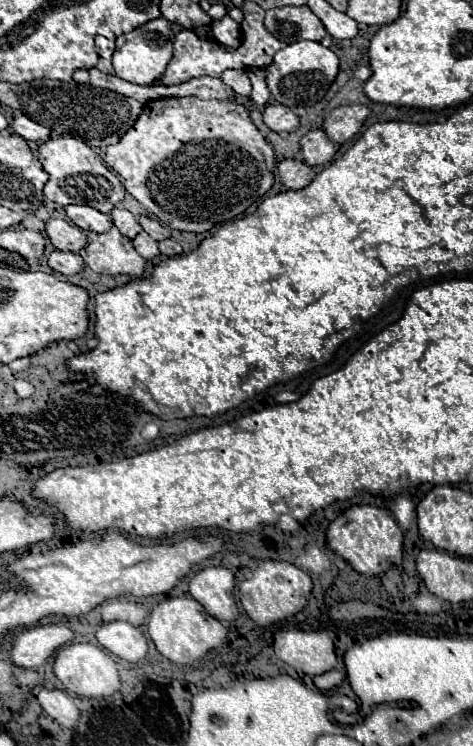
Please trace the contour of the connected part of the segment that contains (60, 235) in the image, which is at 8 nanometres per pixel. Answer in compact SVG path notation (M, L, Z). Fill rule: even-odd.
M50 219L46 221L46 235L50 237L52 245L58 251L72 251L78 253L86 247L86 237L80 227L64 221L64 219Z

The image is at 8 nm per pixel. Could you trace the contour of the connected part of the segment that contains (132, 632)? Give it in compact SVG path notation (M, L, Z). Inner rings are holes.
M126 621L104 623L96 631L96 639L106 651L110 651L112 655L116 655L128 663L142 661L148 651L146 637L140 633L140 629L136 629L134 625L130 625Z

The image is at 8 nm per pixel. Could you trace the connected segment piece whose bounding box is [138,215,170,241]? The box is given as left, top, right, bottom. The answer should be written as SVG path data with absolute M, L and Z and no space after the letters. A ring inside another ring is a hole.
M140 215L140 217L138 217L138 223L140 223L140 227L142 227L154 241L162 241L162 239L168 239L168 237L170 237L170 227L162 225L162 223L156 221L156 219L150 219L150 217Z

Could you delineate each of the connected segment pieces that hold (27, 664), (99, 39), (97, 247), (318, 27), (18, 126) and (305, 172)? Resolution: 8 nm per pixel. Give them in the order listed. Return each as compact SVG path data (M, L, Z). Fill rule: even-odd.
M36 625L18 633L10 657L16 667L34 669L40 667L58 647L70 643L74 631L66 625Z
M100 35L95 36L94 41L98 55L104 59L111 59L116 49L115 41Z
M116 227L108 233L98 235L86 247L86 265L102 275L130 275L142 277L146 259L140 257L128 237L124 237Z
M306 5L268 9L264 25L282 43L296 43L302 39L322 41L328 35L322 21Z
M16 115L12 121L12 129L24 137L26 141L46 141L50 137L50 129L34 123L32 119L28 119L26 115Z
M286 159L278 165L278 177L282 185L296 191L296 189L304 189L312 181L314 173L312 173L312 167L308 167L304 161Z

